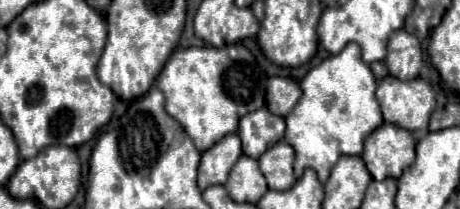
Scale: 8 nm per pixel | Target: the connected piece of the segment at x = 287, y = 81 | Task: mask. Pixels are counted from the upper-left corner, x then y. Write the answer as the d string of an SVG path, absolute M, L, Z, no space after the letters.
M275 76L267 80L267 108L271 114L287 116L299 98L301 90L293 78Z

